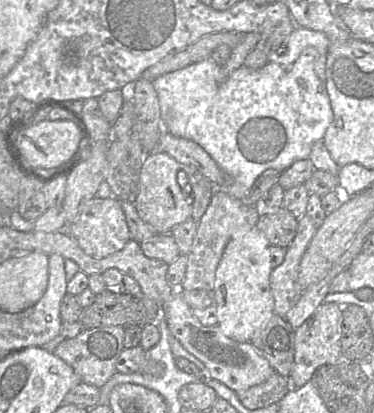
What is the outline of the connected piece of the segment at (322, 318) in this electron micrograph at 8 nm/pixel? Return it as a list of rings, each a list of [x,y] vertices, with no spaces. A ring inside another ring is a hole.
[[[323,302],[314,313],[296,329],[294,365],[289,377],[292,388],[300,388],[311,381],[315,371],[322,365],[335,364],[341,360],[342,309],[333,302]]]

